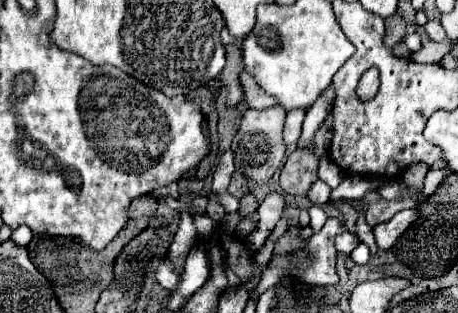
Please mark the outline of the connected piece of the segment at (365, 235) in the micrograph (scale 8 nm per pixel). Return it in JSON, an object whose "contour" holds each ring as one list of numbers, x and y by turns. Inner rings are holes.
{"contour":[[360,209,356,210,358,212,358,220,356,223,357,234,361,242,365,243,368,248,370,248,370,256,374,258,374,256,376,256,376,252,378,252,378,247,374,239,372,228,368,226,365,221,365,212]]}

